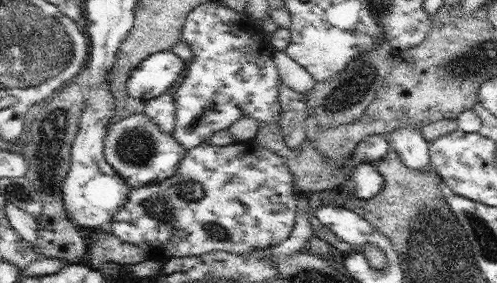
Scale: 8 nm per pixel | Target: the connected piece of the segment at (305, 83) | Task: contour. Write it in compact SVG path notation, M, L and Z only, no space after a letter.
M275 50L273 61L282 83L296 92L306 95L317 83L313 76L303 66L299 66L285 51Z

